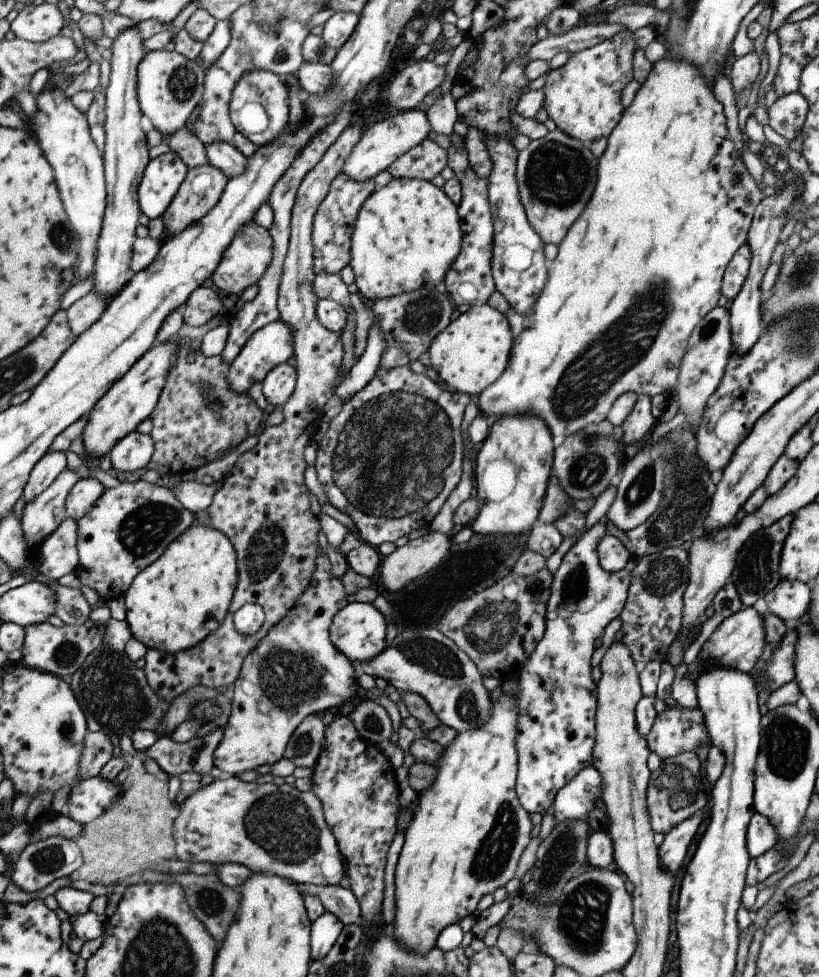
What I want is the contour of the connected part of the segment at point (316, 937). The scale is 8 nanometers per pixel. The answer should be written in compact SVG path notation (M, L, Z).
M324 912L311 923L310 946L312 958L320 960L334 946L343 929L343 922L331 912Z

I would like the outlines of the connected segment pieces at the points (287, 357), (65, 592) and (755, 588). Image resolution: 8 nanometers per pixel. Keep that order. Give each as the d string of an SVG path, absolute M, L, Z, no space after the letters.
M278 319L262 328L259 328L242 347L237 357L230 363L227 372L229 387L237 393L248 392L249 388L263 378L275 367L282 363L294 360L293 334L291 328L282 320Z
M58 582L46 583L56 591L56 610L66 625L81 625L89 621L88 615L91 612L90 605L80 589L64 587Z
M793 515L785 516L772 526L764 527L761 531L755 532L744 544L742 550L738 552L730 580L735 584L744 608L752 607L756 600L765 598L781 581L779 573L781 552L784 541L790 532L792 519Z

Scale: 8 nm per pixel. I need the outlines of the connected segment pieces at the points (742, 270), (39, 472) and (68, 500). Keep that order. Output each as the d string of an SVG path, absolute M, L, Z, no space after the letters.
M746 242L736 251L723 274L721 294L726 296L729 301L736 298L742 285L746 282L750 265L751 248Z
M50 450L46 453L34 465L29 474L28 482L23 490L25 502L30 502L42 494L66 468L66 453L64 451Z
M78 479L65 498L67 516L75 521L80 520L96 504L104 491L104 485L97 479Z

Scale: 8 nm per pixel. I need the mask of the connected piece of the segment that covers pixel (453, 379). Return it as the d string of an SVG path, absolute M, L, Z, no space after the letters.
M474 304L451 322L432 341L430 353L432 366L438 376L452 389L470 395L473 399L493 382L496 382L511 358L512 330L505 314L489 306Z

